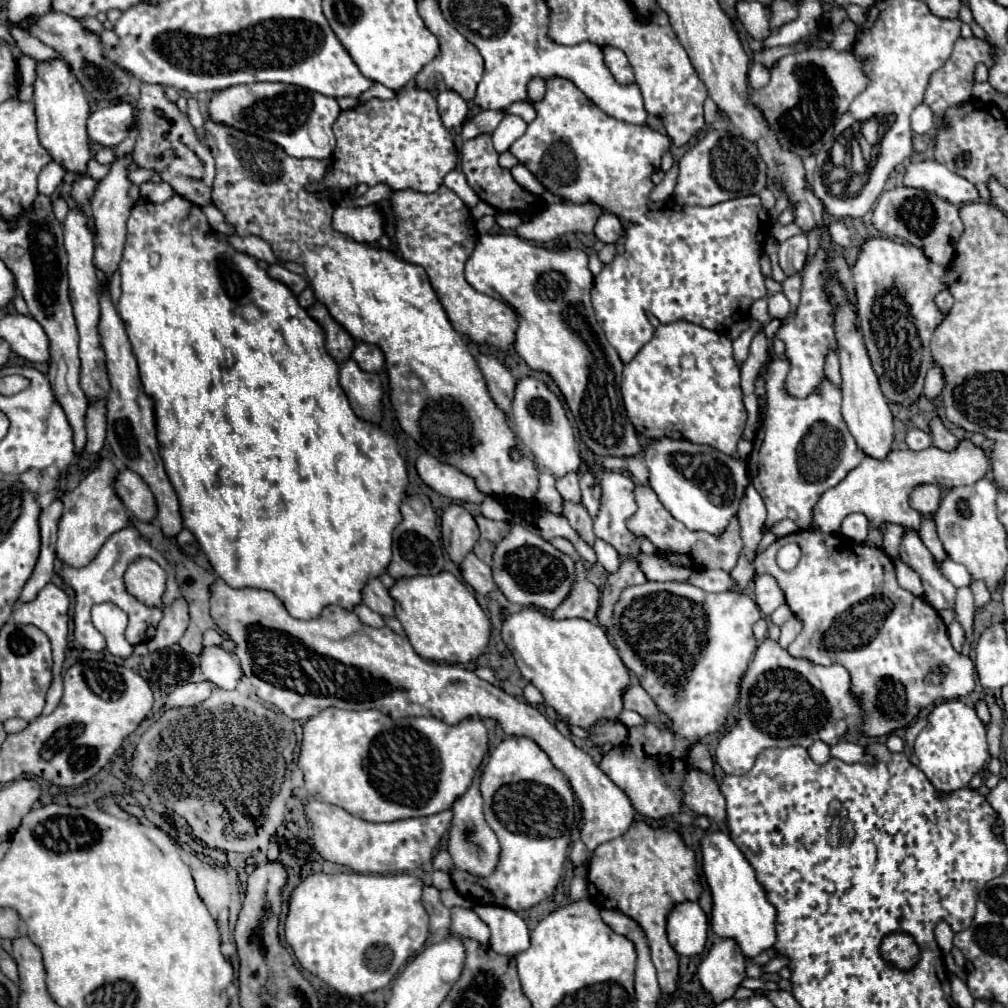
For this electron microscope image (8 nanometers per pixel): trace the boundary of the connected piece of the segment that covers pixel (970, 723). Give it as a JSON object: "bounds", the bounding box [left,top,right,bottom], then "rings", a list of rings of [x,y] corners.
{"bounds":[914,700,990,792],"rings":[[[948,700],[938,704],[930,716],[928,726],[916,736],[914,754],[918,758],[918,768],[926,774],[932,786],[940,792],[954,792],[972,780],[976,772],[984,768],[990,760],[988,742],[986,742],[986,728],[976,716],[976,710],[966,706],[960,700]]]}

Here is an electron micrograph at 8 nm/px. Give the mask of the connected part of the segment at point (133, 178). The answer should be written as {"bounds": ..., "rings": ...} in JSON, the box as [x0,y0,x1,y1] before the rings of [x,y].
{"bounds":[128,168,156,186],"rings":[[[136,168],[129,172],[128,178],[133,184],[140,186],[142,183],[150,181],[155,174],[156,172],[153,170]]]}

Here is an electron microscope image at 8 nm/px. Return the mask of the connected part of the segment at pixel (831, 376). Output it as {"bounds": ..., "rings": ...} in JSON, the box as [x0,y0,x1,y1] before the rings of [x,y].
{"bounds":[826,352,842,386],"rings":[[[832,352],[826,360],[826,378],[834,384],[834,386],[840,386],[842,384],[842,378],[840,378],[840,362],[838,362],[838,356]]]}

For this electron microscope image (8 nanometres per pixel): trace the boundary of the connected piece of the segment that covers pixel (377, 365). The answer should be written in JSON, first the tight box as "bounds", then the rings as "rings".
{"bounds":[352,344,384,372],"rings":[[[358,344],[352,350],[352,358],[364,372],[378,372],[384,366],[384,356],[374,344]]]}

